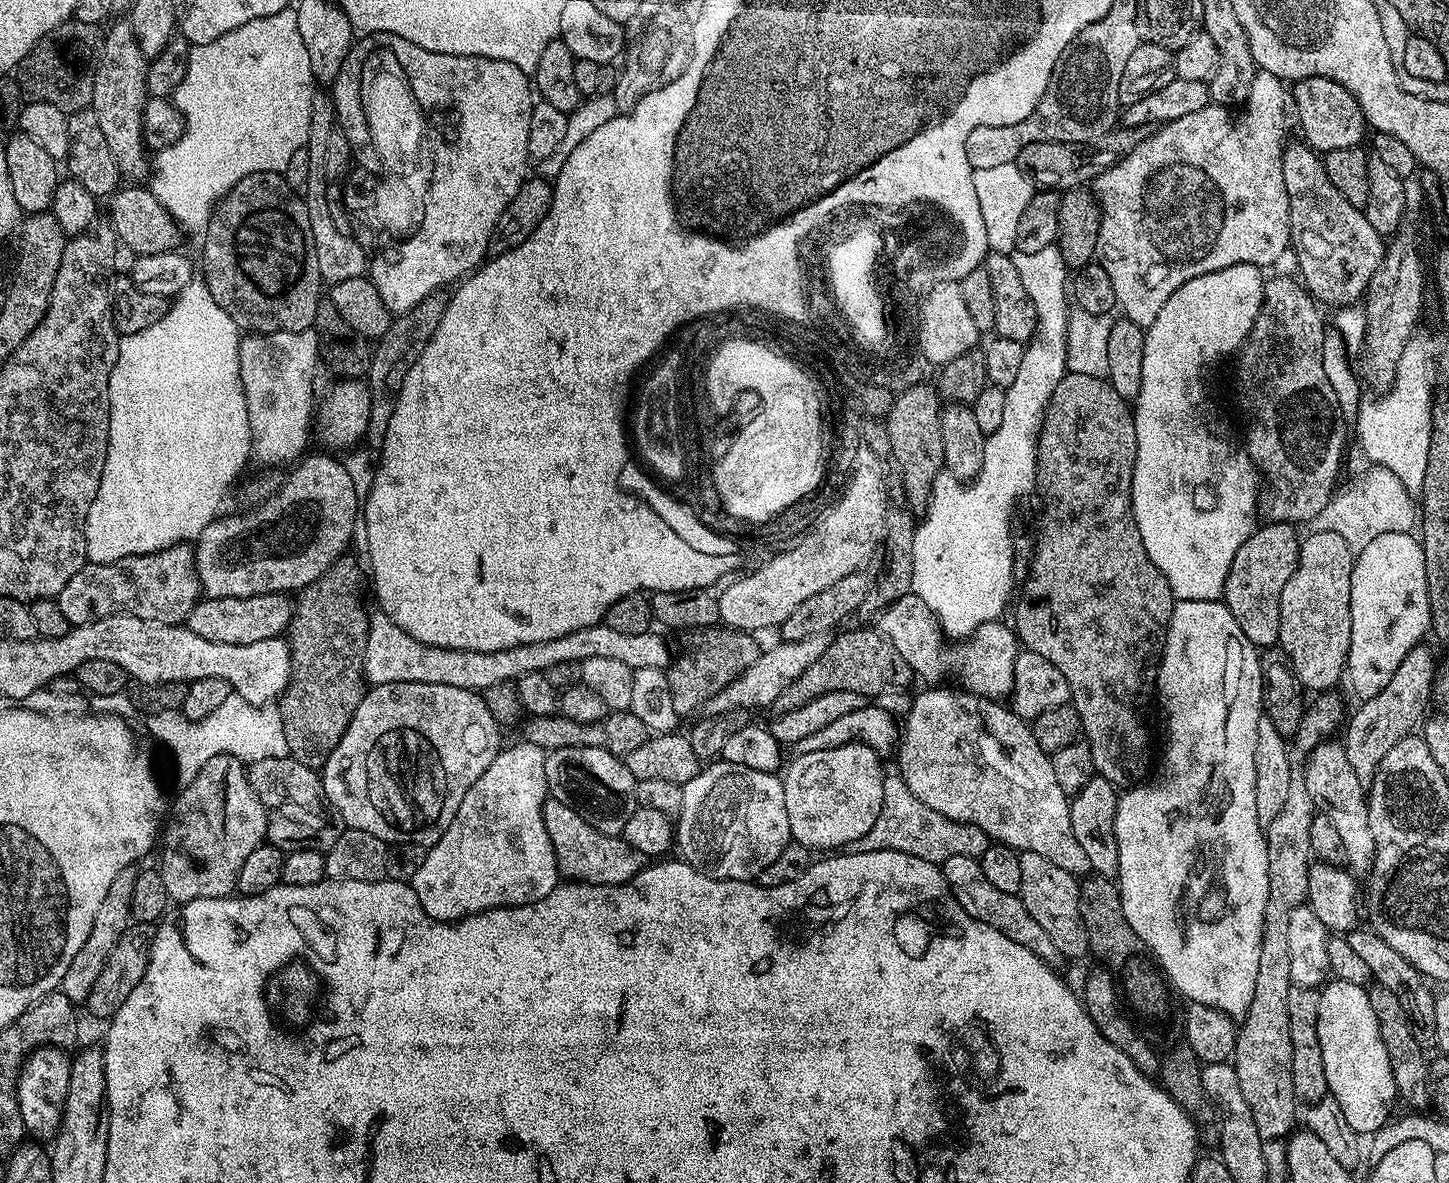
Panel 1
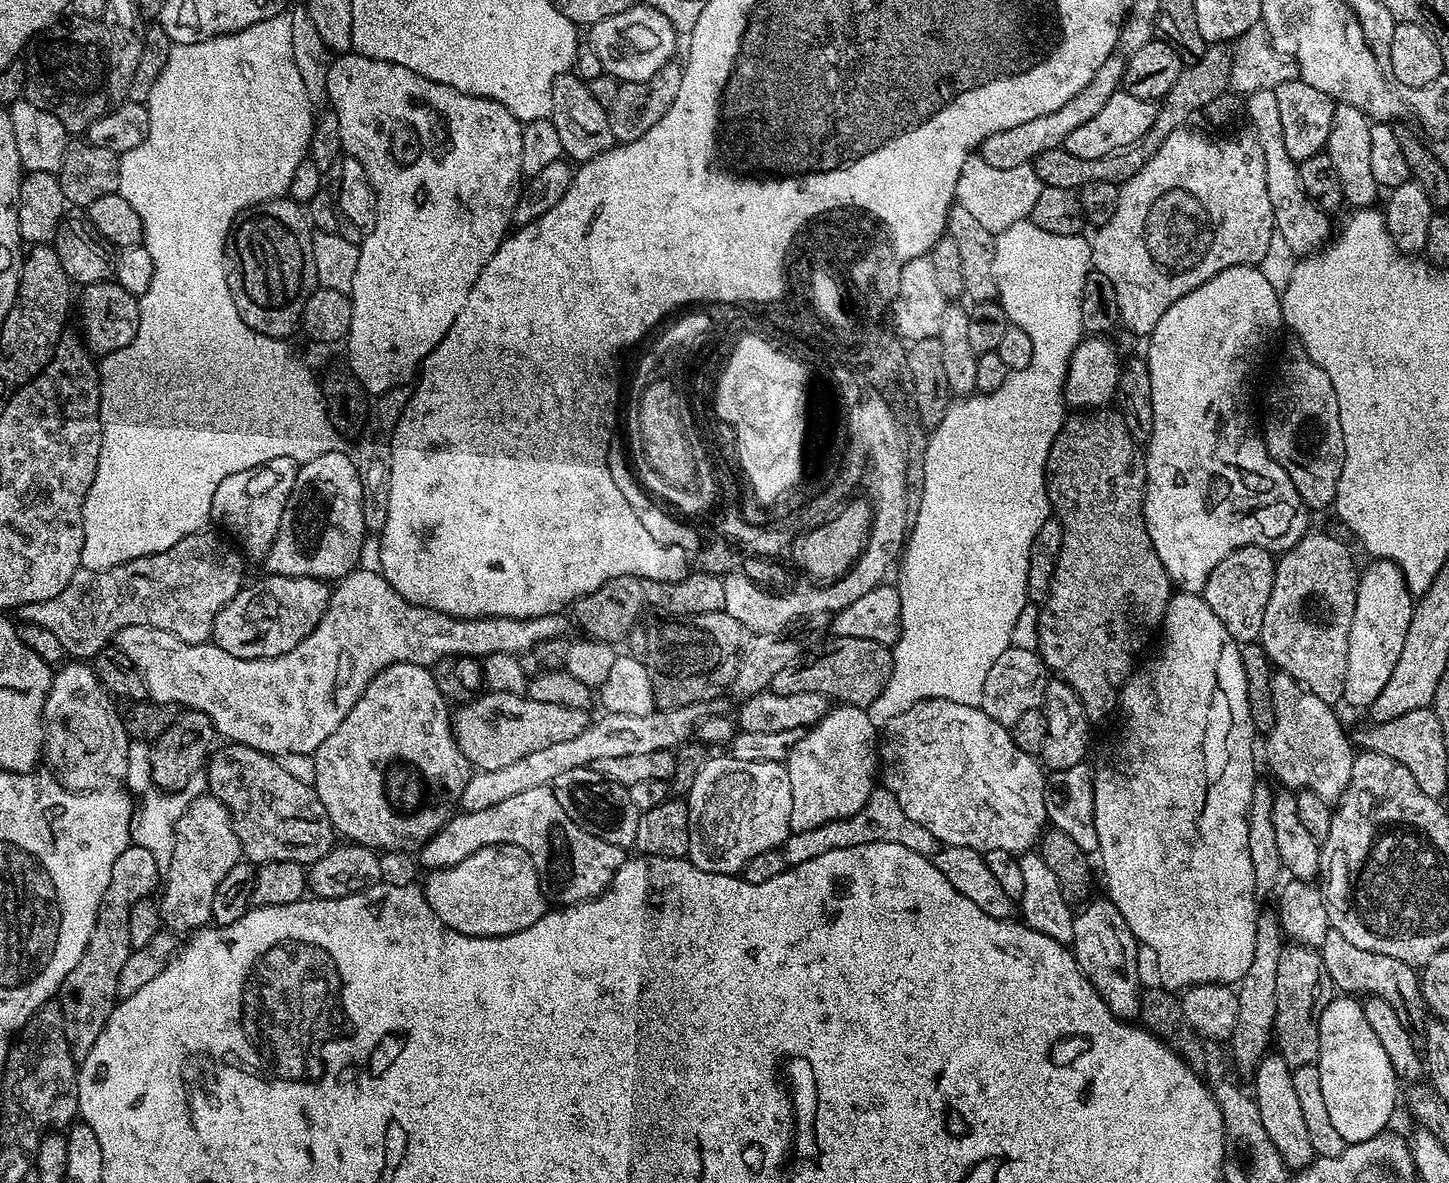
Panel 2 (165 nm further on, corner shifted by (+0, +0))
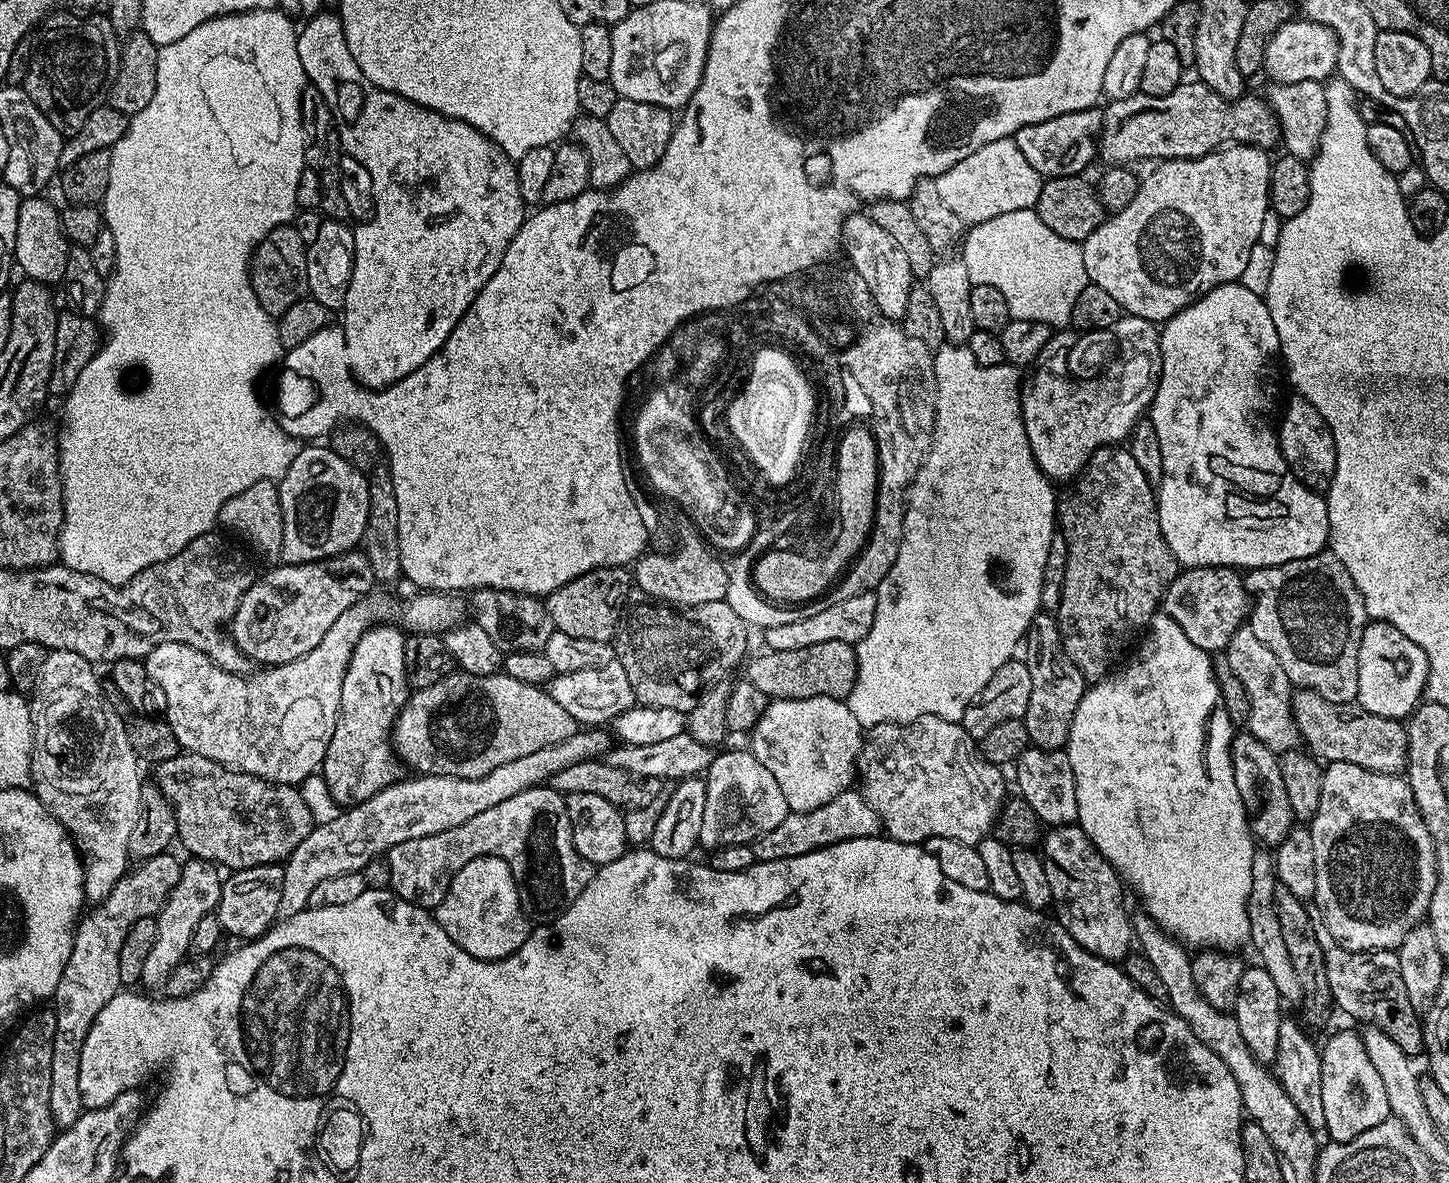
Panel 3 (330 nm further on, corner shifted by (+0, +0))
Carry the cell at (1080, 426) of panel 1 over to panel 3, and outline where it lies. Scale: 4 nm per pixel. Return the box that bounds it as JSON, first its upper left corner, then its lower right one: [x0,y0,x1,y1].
[1054,446,1178,682]

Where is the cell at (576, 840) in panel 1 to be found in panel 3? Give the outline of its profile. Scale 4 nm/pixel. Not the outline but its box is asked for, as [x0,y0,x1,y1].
[386,786,594,918]

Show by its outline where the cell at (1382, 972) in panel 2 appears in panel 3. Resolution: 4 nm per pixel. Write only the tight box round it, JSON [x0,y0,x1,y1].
[1313,915,1424,1057]

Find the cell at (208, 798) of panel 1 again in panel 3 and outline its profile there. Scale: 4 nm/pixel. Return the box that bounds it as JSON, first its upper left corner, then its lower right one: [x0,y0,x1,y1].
[138,858,222,989]

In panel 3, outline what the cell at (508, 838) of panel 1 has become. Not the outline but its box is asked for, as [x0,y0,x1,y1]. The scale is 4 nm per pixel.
[434,856,530,960]

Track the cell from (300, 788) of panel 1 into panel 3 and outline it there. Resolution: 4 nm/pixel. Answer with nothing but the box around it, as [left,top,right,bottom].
[154,751,313,870]

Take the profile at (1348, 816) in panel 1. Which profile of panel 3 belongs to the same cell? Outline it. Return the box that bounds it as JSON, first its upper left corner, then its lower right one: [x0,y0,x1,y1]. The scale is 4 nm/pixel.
[1226,626,1301,754]

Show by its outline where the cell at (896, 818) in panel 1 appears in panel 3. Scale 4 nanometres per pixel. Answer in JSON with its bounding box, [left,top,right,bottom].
[752,790,881,861]

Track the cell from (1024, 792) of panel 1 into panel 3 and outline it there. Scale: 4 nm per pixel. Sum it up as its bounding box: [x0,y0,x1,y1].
[858,716,1006,846]

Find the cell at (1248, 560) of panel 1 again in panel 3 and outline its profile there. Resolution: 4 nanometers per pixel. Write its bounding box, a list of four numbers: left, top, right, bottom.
[1162,568,1250,654]

